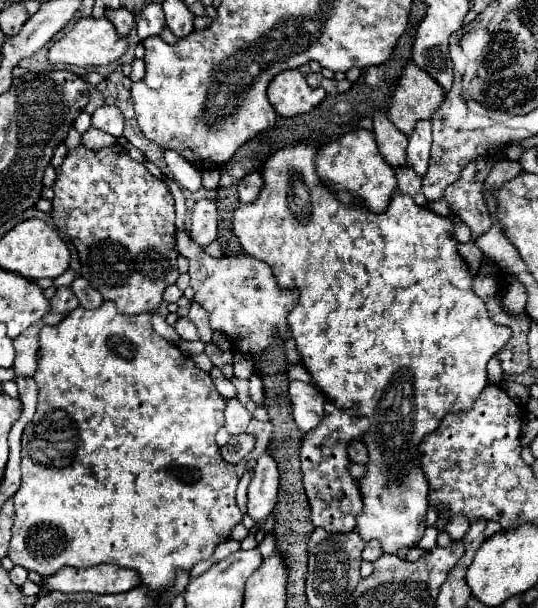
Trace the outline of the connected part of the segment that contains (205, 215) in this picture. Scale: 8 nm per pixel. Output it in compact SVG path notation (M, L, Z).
M203 198L193 206L191 238L203 248L217 238L217 208L213 200Z

